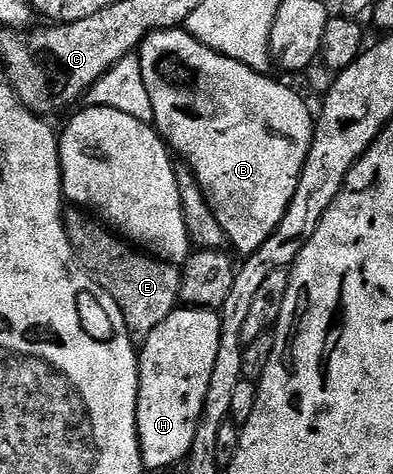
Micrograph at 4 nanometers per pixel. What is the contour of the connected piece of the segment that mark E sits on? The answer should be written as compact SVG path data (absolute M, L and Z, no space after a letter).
M78 207L66 210L63 225L75 252L75 260L85 270L86 276L88 273L111 296L110 304L119 308L123 325L127 328L124 329L126 336L136 343L149 339L153 327L165 323L168 315L180 304L179 269L168 261L140 251Z

